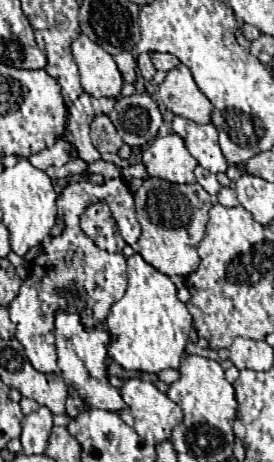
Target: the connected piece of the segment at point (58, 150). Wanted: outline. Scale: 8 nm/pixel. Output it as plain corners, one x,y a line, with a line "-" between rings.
60,136
52,148
30,156
30,162
40,170
46,170
48,166
64,166
66,162
78,158
78,156
74,156
74,152
76,152
76,148

